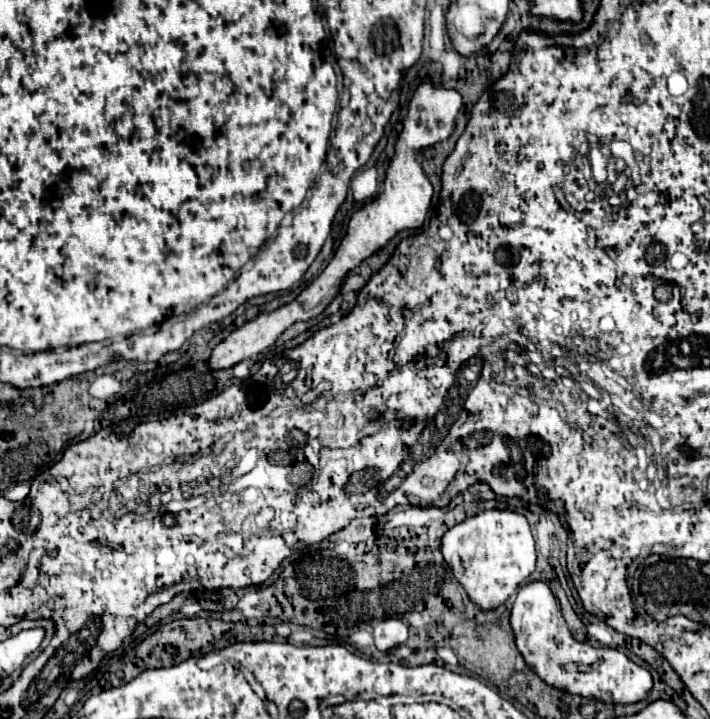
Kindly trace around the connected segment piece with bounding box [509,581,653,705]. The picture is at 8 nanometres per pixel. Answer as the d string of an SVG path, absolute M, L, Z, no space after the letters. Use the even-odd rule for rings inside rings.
M529 583L521 587L511 607L511 629L515 645L533 673L553 689L563 689L571 695L597 699L603 703L635 703L647 697L653 687L653 677L645 667L633 663L627 655L609 647L591 647L579 643L567 631L557 597L545 583Z

